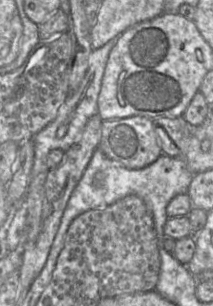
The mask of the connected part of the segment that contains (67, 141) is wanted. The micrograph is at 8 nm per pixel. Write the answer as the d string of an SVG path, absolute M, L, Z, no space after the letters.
M115 37L104 46L92 50L89 56L88 69L78 88L69 92L65 102L59 108L56 118L33 137L35 155L31 178L40 174L47 174L50 170L47 166L48 154L55 149L66 152L80 140L88 120L95 114L98 114L98 98L105 68L110 52L118 39L119 37Z

